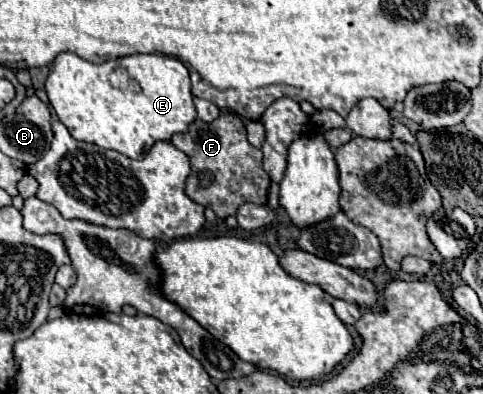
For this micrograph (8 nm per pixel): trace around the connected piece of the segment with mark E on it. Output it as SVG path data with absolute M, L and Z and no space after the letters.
M72 52L58 54L46 80L46 94L58 120L76 140L116 150L128 158L142 158L154 142L170 140L176 132L186 132L196 118L188 70L178 58L164 54L132 54L102 64L88 62Z

